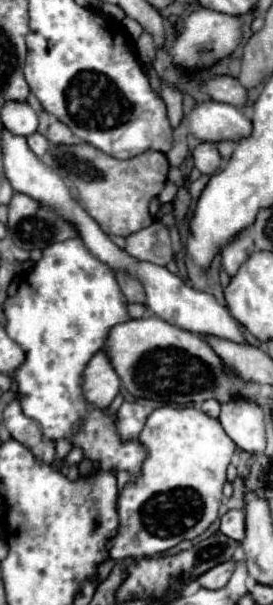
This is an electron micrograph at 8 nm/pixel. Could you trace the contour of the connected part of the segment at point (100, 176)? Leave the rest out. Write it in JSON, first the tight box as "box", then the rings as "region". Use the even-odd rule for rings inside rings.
{"box":[52,142,170,238],"region":[[[82,142],[78,146],[52,146],[52,154],[60,170],[64,170],[64,176],[70,178],[78,188],[78,200],[86,214],[94,218],[106,234],[126,238],[154,222],[148,206],[162,192],[170,168],[168,158],[162,152],[146,150],[134,158],[116,160],[102,150]]]}

